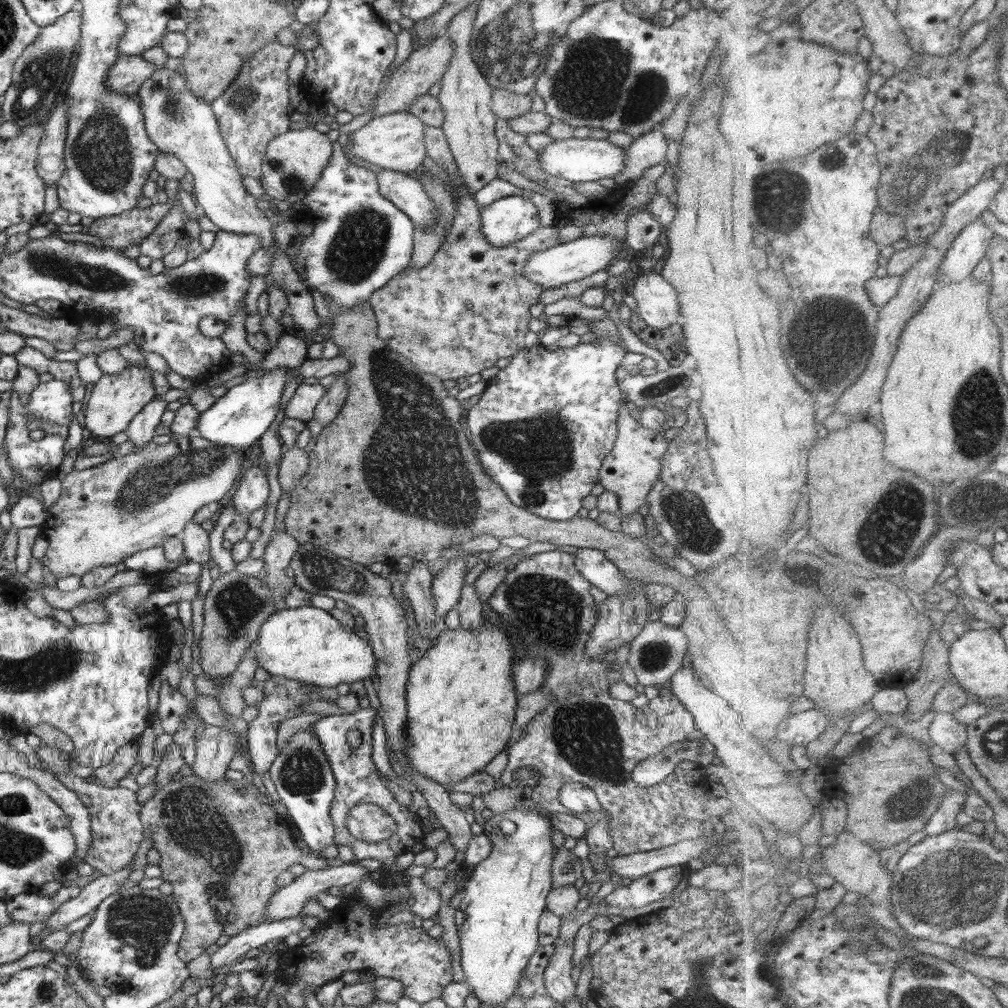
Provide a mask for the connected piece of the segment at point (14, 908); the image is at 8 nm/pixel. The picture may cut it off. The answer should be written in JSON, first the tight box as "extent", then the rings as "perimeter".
{"extent":[7,885,79,924],"perimeter":[[[78,885],[62,886],[52,897],[39,893],[22,893],[7,903],[8,916],[11,920],[32,924],[46,922],[63,902],[68,902],[79,895]]]}

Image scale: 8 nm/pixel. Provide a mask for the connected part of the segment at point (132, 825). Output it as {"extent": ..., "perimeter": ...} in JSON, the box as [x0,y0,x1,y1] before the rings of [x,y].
{"extent":[36,741,144,874],"perimeter":[[[44,741],[36,750],[38,758],[46,763],[56,779],[73,790],[78,798],[88,807],[91,814],[92,842],[86,851],[83,862],[87,862],[100,874],[112,874],[124,868],[134,860],[138,847],[144,835],[144,827],[139,817],[139,805],[136,793],[128,788],[106,788],[102,784],[87,782],[84,778],[70,772],[73,761],[71,755],[56,747],[51,747]]]}

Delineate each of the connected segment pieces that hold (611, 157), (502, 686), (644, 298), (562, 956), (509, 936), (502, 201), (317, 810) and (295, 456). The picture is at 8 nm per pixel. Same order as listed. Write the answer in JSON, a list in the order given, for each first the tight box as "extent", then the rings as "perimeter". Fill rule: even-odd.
[{"extent":[536,138,626,183],"perimeter":[[[568,138],[567,140],[554,140],[554,143],[536,151],[541,169],[546,172],[570,180],[573,183],[602,180],[602,178],[615,178],[626,166],[624,148],[605,140],[591,138]]]},{"extent":[406,624,518,788],"perimeter":[[[488,624],[476,629],[444,630],[409,670],[406,687],[406,756],[414,773],[444,788],[484,771],[512,740],[511,726],[518,696],[512,680],[512,645],[506,633]]]},{"extent":[630,274,678,328],"perimeter":[[[661,274],[636,276],[630,285],[630,295],[637,302],[636,312],[648,326],[666,328],[678,324],[678,292]]]},{"extent":[543,943,576,1004],"perimeter":[[[562,943],[555,947],[554,954],[550,957],[543,975],[548,996],[562,1004],[571,1000],[576,991],[576,985],[571,978],[573,943]]]},{"extent":[454,788,554,1007],"perimeter":[[[532,788],[522,789],[525,806],[507,810],[502,814],[494,814],[487,821],[486,832],[492,841],[490,856],[480,864],[472,866],[472,871],[463,887],[464,900],[454,913],[459,936],[458,948],[461,952],[462,968],[465,982],[474,997],[488,1007],[500,1007],[508,997],[514,995],[522,971],[526,969],[530,957],[536,952],[539,944],[539,918],[546,910],[546,897],[552,890],[553,848],[550,838],[554,830],[550,819],[550,812],[542,810],[529,799]]]},{"extent":[479,195,540,246],"perimeter":[[[520,195],[502,197],[486,207],[479,205],[482,234],[494,246],[508,246],[540,227],[538,208]]]},{"extent":[269,726,335,854],"perimeter":[[[308,726],[293,734],[283,744],[269,769],[274,788],[288,810],[290,823],[299,830],[299,836],[313,850],[313,854],[320,854],[325,848],[335,844],[335,830],[329,815],[335,779],[330,766],[319,744],[319,738]]]},{"extent":[278,446,309,494],"perimeter":[[[296,446],[290,449],[283,449],[280,466],[278,466],[278,481],[282,491],[291,494],[294,491],[294,487],[300,483],[308,467],[309,453]]]}]

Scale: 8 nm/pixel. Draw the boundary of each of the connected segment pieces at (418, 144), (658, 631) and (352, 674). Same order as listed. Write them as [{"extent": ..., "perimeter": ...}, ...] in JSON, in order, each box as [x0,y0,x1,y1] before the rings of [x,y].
[{"extent":[350,110,429,172],"perimeter":[[[409,110],[373,117],[364,127],[350,133],[350,154],[372,165],[396,172],[414,172],[429,163],[424,144],[425,124]]]},{"extent":[628,620,688,687],"perimeter":[[[660,620],[648,622],[630,644],[628,664],[643,687],[660,687],[666,680],[670,680],[677,670],[687,664],[688,646],[688,638],[678,627],[668,626]]]},{"extent":[253,606,377,688],"perimeter":[[[313,606],[274,611],[260,626],[253,651],[258,666],[268,674],[320,687],[335,688],[376,675],[377,658],[369,643],[344,629],[328,611]]]}]

